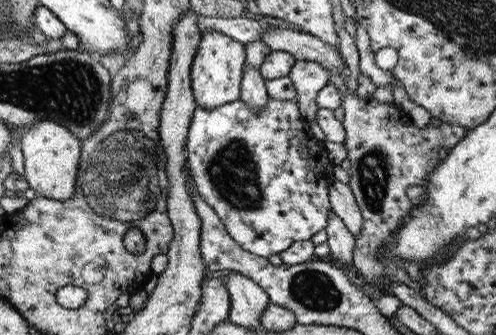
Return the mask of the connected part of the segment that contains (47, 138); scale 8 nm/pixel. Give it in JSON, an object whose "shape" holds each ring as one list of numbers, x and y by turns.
{"shape":[[51,121,35,123,20,142,24,157,24,178,37,197,64,202,76,193,76,180,81,159,80,140,71,131]]}

